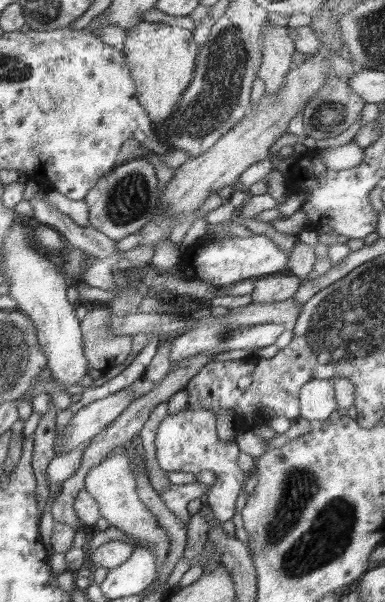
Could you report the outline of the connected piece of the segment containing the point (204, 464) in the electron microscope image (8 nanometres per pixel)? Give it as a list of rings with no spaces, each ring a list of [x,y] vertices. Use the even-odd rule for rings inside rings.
[[[187,407],[183,411],[168,414],[158,426],[155,446],[156,457],[165,472],[182,471],[182,473],[200,473],[214,471],[216,481],[208,488],[207,504],[211,507],[216,519],[224,523],[236,513],[236,498],[244,489],[246,475],[236,462],[240,453],[236,440],[220,440],[216,431],[216,414],[208,408],[195,409]]]

